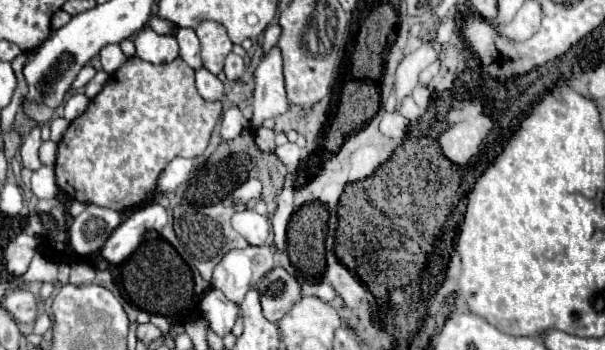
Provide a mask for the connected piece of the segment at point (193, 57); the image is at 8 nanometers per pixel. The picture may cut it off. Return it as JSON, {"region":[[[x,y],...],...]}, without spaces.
{"region":[[[178,29],[176,31],[176,41],[180,45],[180,57],[192,69],[200,69],[202,67],[202,61],[200,61],[200,41],[198,41],[196,33],[192,29]]]}

